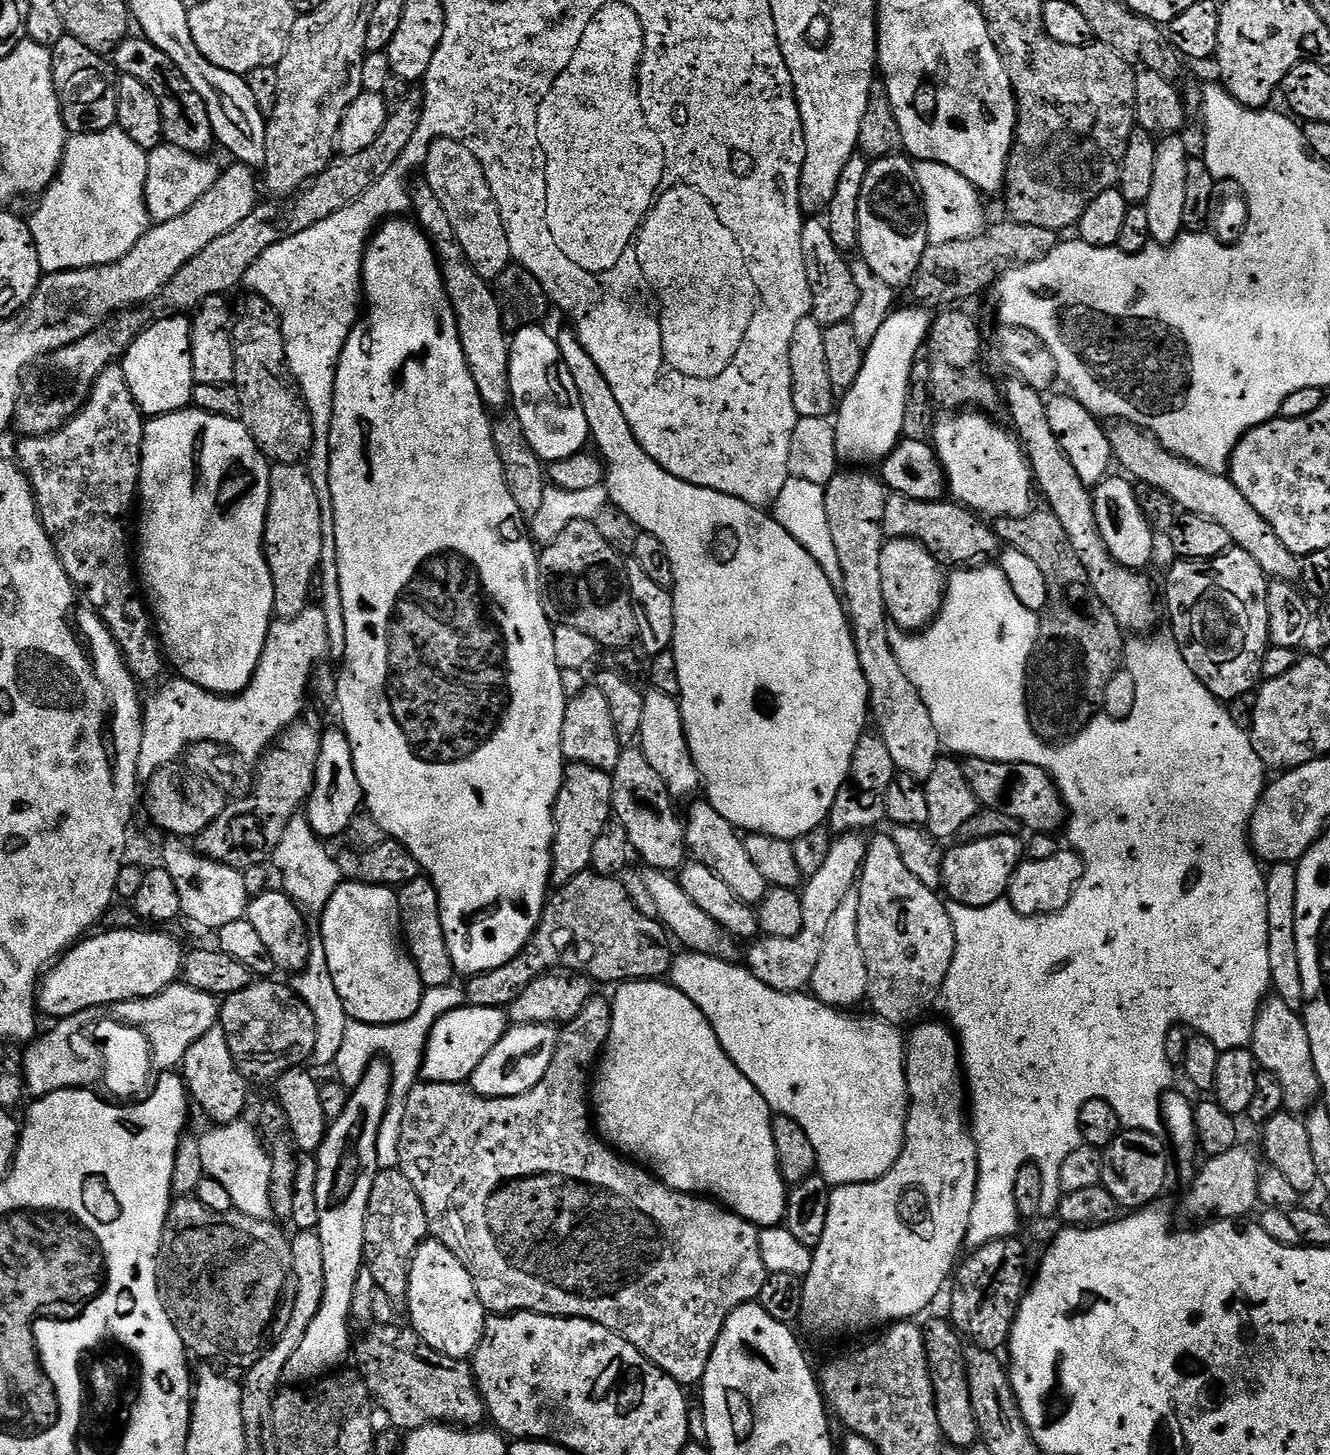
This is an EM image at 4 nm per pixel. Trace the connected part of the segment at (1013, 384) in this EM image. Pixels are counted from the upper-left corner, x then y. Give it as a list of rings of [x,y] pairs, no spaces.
[[[1008,378],[1008,381],[1002,384],[1002,400],[1003,403],[1004,400],[1008,403],[1008,416],[1012,419],[1013,424],[1011,424],[1011,427],[1024,449],[1029,466],[1032,467],[1035,487],[1038,489],[1039,495],[1041,492],[1048,499],[1047,507],[1056,515],[1058,522],[1062,522],[1062,530],[1066,530],[1066,534],[1070,534],[1074,554],[1078,554],[1078,562],[1082,562],[1082,566],[1092,583],[1094,594],[1098,594],[1098,598],[1104,603],[1106,610],[1110,610],[1110,614],[1114,614],[1118,626],[1124,629],[1125,633],[1151,633],[1148,631],[1156,624],[1157,593],[1156,596],[1152,593],[1152,584],[1144,577],[1144,574],[1130,568],[1121,568],[1119,564],[1112,561],[1112,555],[1106,550],[1106,546],[1098,534],[1089,485],[1084,484],[1082,478],[1078,478],[1078,473],[1074,470],[1070,458],[1066,458],[1066,454],[1062,454],[1062,446],[1058,446],[1058,438],[1054,438],[1054,430],[1050,430],[1050,418],[1048,417],[1048,405],[1045,397],[1041,393],[1035,392],[1030,386],[1026,386],[1026,382]]]

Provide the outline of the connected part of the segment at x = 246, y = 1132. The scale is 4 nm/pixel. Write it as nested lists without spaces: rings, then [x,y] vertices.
[[[247,1119],[235,1120],[233,1124],[221,1124],[213,1127],[213,1132],[199,1137],[202,1150],[202,1166],[205,1177],[222,1182],[232,1199],[235,1211],[253,1216],[259,1220],[272,1220],[270,1206],[270,1162],[272,1157],[260,1133],[247,1124]]]

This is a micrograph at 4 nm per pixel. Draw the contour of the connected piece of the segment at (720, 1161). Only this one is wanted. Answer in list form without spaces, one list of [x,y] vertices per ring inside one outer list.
[[[663,979],[655,980],[633,980],[625,982],[615,989],[616,996],[611,997],[612,1001],[612,1025],[610,1026],[610,1038],[603,1051],[602,1059],[598,1064],[598,1071],[594,1076],[594,1083],[590,1088],[590,1104],[594,1109],[594,1124],[599,1135],[617,1152],[625,1157],[631,1158],[642,1168],[647,1168],[656,1179],[661,1180],[668,1188],[679,1192],[690,1192],[705,1198],[711,1198],[715,1203],[725,1207],[730,1212],[737,1212],[746,1222],[756,1225],[757,1228],[774,1228],[788,1215],[788,1194],[789,1185],[785,1184],[780,1167],[778,1166],[778,1150],[774,1150],[774,1130],[772,1122],[774,1113],[772,1107],[758,1094],[754,1082],[734,1066],[734,1062],[722,1050],[722,1042],[718,1042],[718,1034],[714,1034],[714,1026],[678,990],[671,982]]]

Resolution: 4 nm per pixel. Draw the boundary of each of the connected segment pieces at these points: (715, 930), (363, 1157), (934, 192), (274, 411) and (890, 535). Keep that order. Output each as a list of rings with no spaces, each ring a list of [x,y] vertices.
[[[653,868],[643,869],[644,881],[650,895],[654,897],[654,902],[658,905],[656,919],[668,929],[669,937],[677,945],[683,946],[690,952],[701,952],[714,958],[723,960],[739,961],[742,952],[739,952],[737,941],[710,914],[706,914],[695,902],[686,895],[686,890],[682,890],[679,879],[673,873],[659,872]]]
[[[375,1059],[365,1072],[365,1076],[358,1082],[356,1088],[351,1089],[348,1101],[346,1102],[346,1110],[342,1110],[342,1118],[331,1121],[327,1125],[324,1140],[320,1144],[319,1152],[315,1153],[316,1165],[318,1166],[318,1218],[320,1219],[320,1241],[322,1242],[322,1274],[324,1275],[324,1297],[322,1298],[322,1306],[318,1310],[318,1314],[314,1314],[314,1322],[310,1322],[310,1326],[306,1330],[306,1338],[302,1338],[298,1350],[294,1350],[290,1362],[286,1362],[286,1370],[284,1371],[283,1383],[288,1386],[300,1386],[305,1382],[315,1382],[329,1374],[335,1373],[341,1367],[340,1364],[344,1359],[349,1359],[350,1344],[348,1348],[348,1324],[352,1320],[351,1299],[354,1293],[354,1282],[358,1279],[360,1268],[365,1267],[364,1263],[364,1235],[366,1234],[366,1210],[370,1206],[370,1190],[374,1190],[374,1178],[380,1171],[378,1166],[378,1134],[379,1127],[382,1126],[383,1116],[387,1112],[388,1099],[391,1098],[392,1072],[391,1066],[385,1059]]]
[[[916,160],[916,173],[920,187],[920,199],[924,201],[924,221],[928,227],[928,239],[933,244],[965,240],[985,231],[984,212],[980,209],[981,193],[958,170],[933,160]]]
[[[249,295],[249,300],[244,300],[240,305],[235,305],[234,327],[232,329],[232,339],[236,342],[236,379],[234,381],[238,394],[242,398],[242,414],[240,420],[247,426],[248,433],[254,438],[254,442],[260,448],[260,451],[268,457],[269,461],[277,464],[299,464],[307,457],[309,450],[312,449],[313,430],[310,422],[310,414],[304,405],[304,399],[300,393],[300,387],[296,385],[296,380],[292,377],[292,371],[288,365],[288,348],[284,345],[284,327],[280,325],[279,315],[273,310],[266,301],[261,300],[259,296]]]
[[[889,495],[884,515],[884,535],[888,540],[917,540],[945,569],[972,566],[983,556],[997,555],[996,533],[977,513],[963,504],[942,500],[915,500]]]

